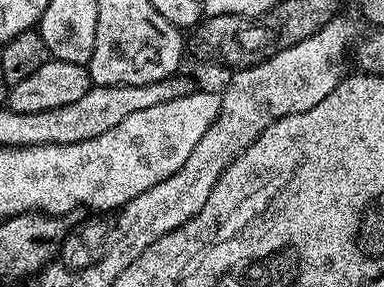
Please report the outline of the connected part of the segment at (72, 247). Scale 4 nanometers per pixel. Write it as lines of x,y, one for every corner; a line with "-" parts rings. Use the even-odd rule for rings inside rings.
334,16
326,26
319,28
319,32
307,36
307,40
291,44
291,48
283,48
259,64
234,69
225,90
220,91
219,116
211,128
203,132
183,168
179,168
179,172
171,172
167,180
159,180
155,188
139,192
135,200
127,200
127,204
118,210
93,216
82,230
70,229
60,248
67,252
67,264
85,266
95,256
103,262
113,248
119,262
131,264
131,260
143,256
145,249
155,244
155,240
167,236
167,232
175,232
175,228
194,218
203,204
207,204
207,196
211,196
219,176
266,128
283,116
315,108
323,96
336,88
343,77
341,53
349,45
350,49
358,37
356,24
349,18
341,17

